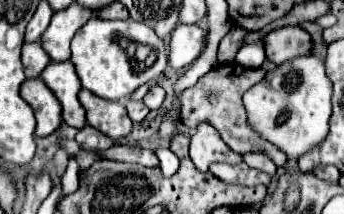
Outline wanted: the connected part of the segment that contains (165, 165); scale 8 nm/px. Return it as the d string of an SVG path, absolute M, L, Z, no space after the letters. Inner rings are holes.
M156 147L154 149L158 161L160 161L160 167L162 167L162 173L164 175L172 175L176 169L178 169L178 157L168 149L168 147Z

